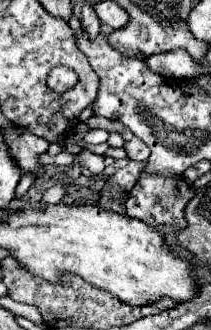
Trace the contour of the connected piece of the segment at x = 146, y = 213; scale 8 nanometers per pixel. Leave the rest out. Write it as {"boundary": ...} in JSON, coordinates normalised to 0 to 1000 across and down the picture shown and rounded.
{"boundary":[[[668,527],[649,558],[621,570],[611,600],[592,612],[611,661],[649,661],[706,685],[820,685],[839,697],[877,691],[877,624],[924,594],[915,564],[867,533],[744,533],[744,527]]]}

